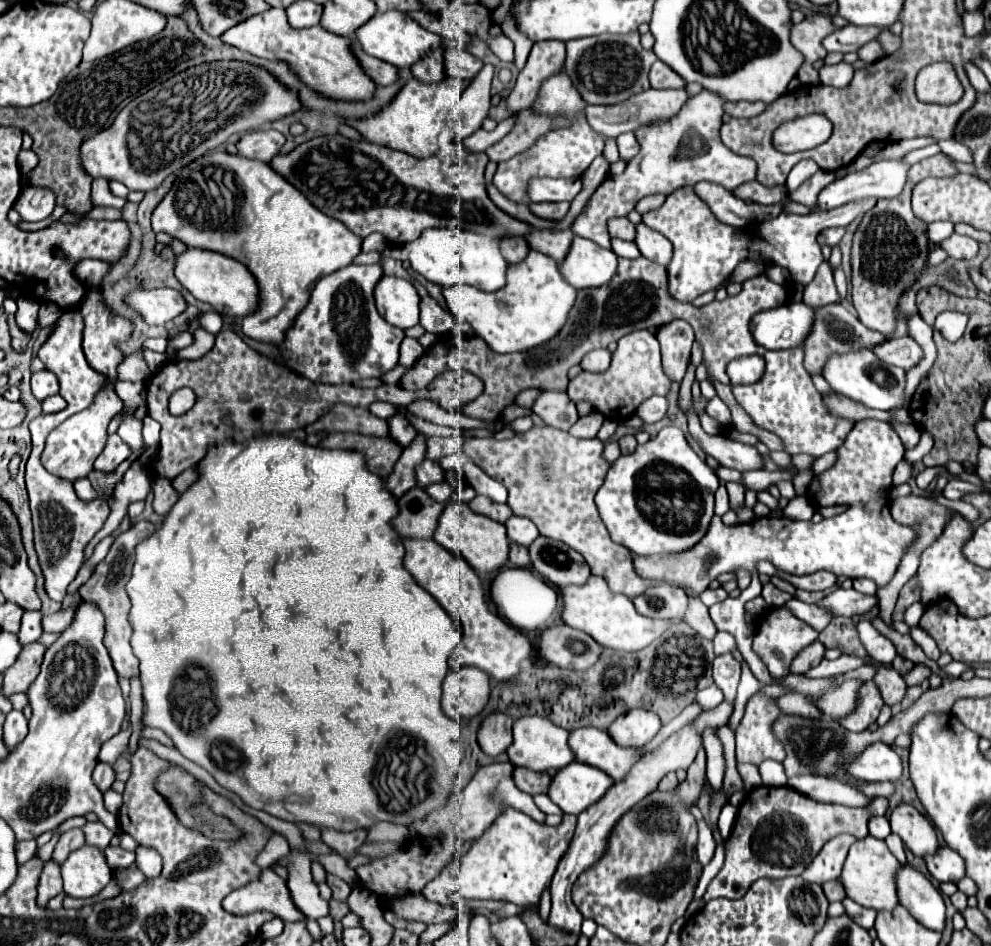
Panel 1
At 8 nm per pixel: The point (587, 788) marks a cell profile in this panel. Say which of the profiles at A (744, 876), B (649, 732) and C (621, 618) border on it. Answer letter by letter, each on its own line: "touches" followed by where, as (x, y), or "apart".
A: apart
B: apart
C: apart

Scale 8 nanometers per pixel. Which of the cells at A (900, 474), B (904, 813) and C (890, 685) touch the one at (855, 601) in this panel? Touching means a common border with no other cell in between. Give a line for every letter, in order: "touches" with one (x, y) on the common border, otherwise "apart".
A: apart
B: apart
C: apart

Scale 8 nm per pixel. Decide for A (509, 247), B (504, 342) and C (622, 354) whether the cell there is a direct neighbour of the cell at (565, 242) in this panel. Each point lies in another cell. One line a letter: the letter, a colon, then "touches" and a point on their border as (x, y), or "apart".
A: touches (527, 243)
B: touches (546, 255)
C: apart

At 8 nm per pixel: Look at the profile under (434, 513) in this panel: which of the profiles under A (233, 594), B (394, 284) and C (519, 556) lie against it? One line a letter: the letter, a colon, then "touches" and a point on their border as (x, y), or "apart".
A: touches (393, 520)
B: apart
C: apart

